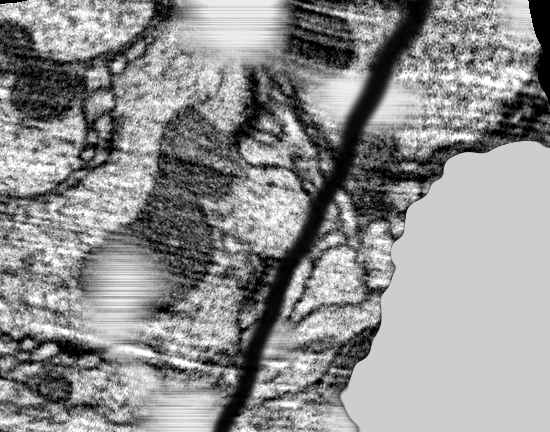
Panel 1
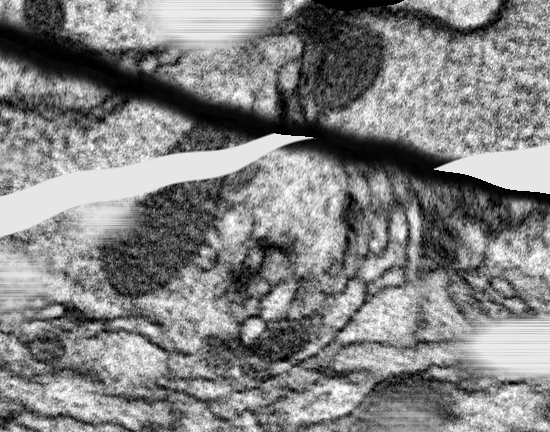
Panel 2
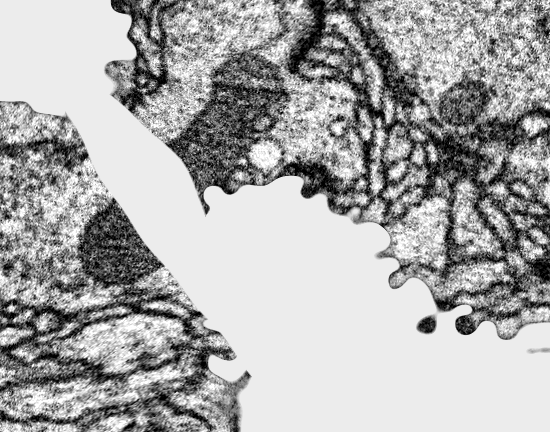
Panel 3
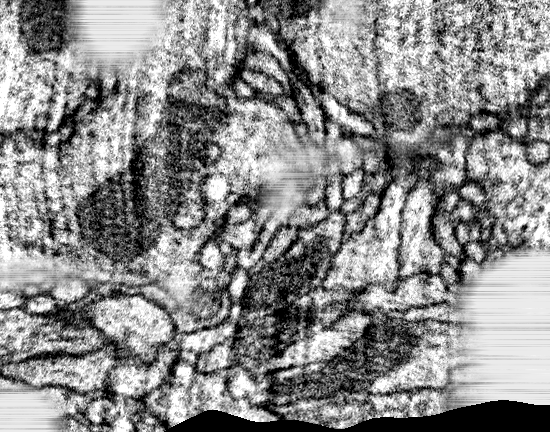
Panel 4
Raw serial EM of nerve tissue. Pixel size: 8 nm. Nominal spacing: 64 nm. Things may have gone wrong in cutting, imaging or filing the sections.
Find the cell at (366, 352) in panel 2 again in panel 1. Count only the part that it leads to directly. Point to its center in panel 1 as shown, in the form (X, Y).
(335, 327)

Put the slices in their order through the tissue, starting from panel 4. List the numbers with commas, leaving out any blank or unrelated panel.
4, 3, 2, 1

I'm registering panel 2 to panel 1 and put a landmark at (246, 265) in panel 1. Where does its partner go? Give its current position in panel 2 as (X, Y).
(240, 252)

